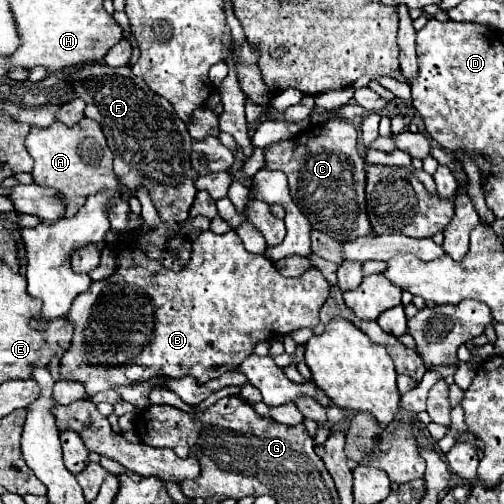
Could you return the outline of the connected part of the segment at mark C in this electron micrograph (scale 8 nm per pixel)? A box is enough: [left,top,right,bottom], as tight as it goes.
[264,119,368,243]

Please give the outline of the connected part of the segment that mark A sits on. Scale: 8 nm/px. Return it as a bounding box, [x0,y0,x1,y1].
[26,117,120,217]

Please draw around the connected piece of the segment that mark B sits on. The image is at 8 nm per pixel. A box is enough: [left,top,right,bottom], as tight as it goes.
[60,231,330,397]

